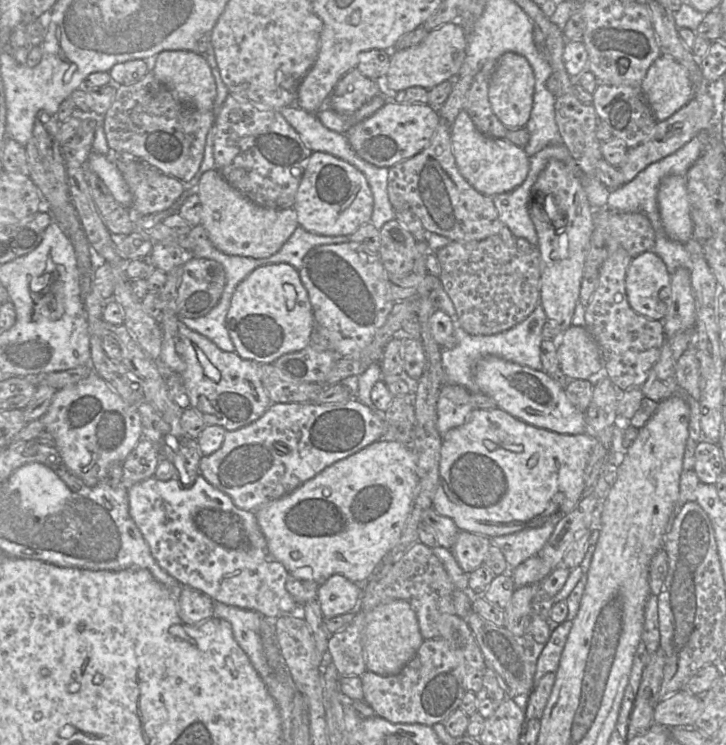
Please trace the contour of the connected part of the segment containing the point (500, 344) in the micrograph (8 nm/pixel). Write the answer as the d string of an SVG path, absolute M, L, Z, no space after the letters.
M442 286L432 291L430 296L436 299L437 309L443 310L451 318L454 336L457 341L454 348L442 349L442 366L445 373L445 380L448 384L461 385L470 393L481 393L475 381L474 370L477 363L488 356L496 356L534 370L543 370L543 364L541 362L542 330L548 318L540 303L525 320L506 331L492 335L472 335L462 327L453 302Z

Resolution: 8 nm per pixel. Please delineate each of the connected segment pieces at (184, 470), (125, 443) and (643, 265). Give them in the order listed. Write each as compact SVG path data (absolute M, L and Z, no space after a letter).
M173 404L162 414L170 430L159 444L159 450L161 458L166 457L174 464L181 483L191 486L200 474L199 463L203 455L197 440L187 436L182 428L183 411L177 404Z
M95 372L70 388L57 390L48 410L40 420L44 424L45 431L53 436L55 448L60 453L68 470L89 487L104 481L109 466L114 462L123 463L137 443L143 438L141 416L137 406L131 406L126 403Z
M652 251L632 258L626 272L626 294L630 307L648 320L663 320L671 295L671 274Z

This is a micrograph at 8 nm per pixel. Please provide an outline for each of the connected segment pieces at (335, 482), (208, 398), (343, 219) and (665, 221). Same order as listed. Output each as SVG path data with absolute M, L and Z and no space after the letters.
M380 439L358 452L333 463L291 493L260 507L254 512L258 525L266 539L270 555L286 568L290 576L312 580L321 585L332 575L340 574L356 584L364 584L371 577L382 559L399 542L417 487L417 456L411 446L395 440Z
M183 265L167 273L167 281L159 293L148 292L141 300L145 312L161 326L163 333L160 361L164 371L178 373L183 380L190 407L195 408L206 425L234 431L260 418L272 401L260 378L260 364L241 358L236 351L225 352L205 336L183 324L177 314L178 288Z
M313 151L306 164L293 205L299 225L315 234L323 236L349 236L360 226L371 222L373 194L365 175L352 164L330 153Z
M668 175L658 187L657 204L662 225L670 240L686 243L693 235L686 177Z

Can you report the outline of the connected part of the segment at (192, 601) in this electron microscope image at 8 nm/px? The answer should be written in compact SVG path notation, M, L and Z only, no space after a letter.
M181 588L177 600L180 615L187 623L200 624L214 616L213 600L196 589Z

